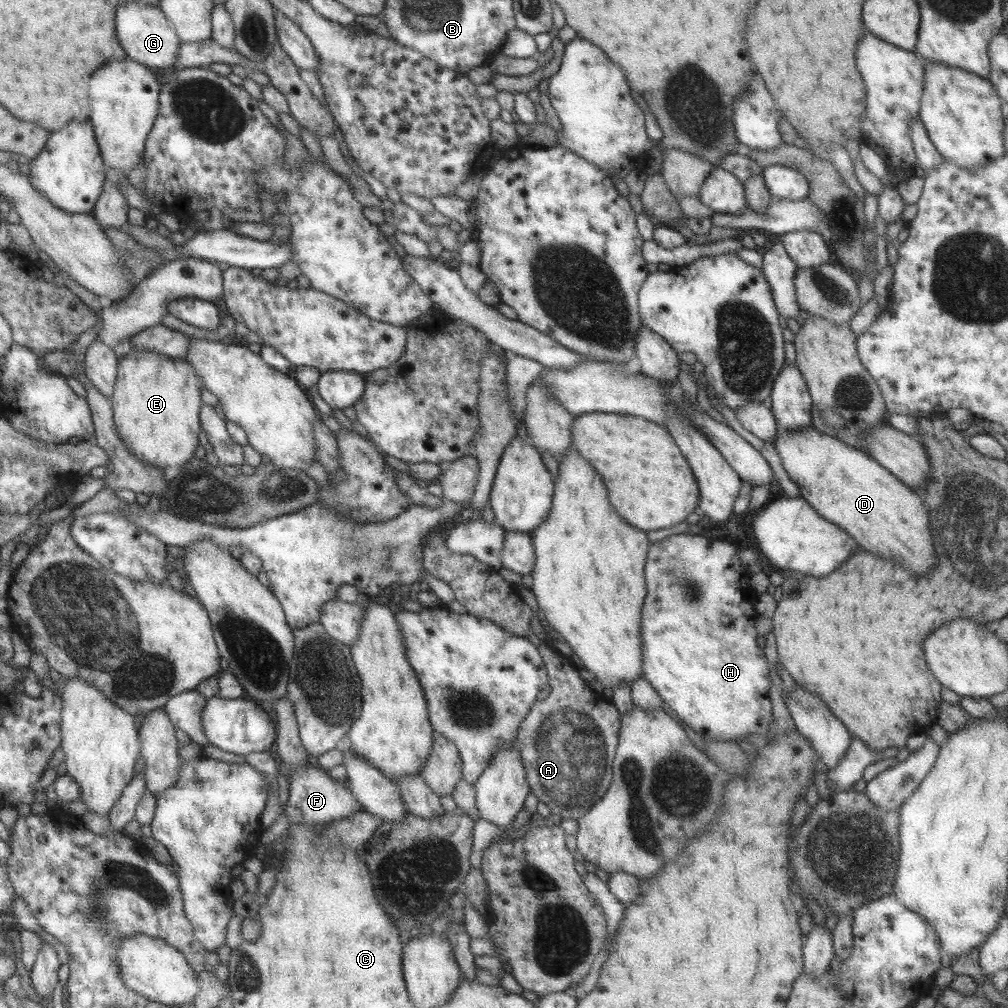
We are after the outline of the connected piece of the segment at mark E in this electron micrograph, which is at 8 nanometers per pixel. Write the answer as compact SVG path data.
M131 349L118 361L113 394L109 398L112 419L117 436L123 446L135 457L151 466L161 468L180 468L194 455L199 436L200 424L198 410L203 402L199 399L201 379L195 376L192 366L182 358L163 356L147 350Z

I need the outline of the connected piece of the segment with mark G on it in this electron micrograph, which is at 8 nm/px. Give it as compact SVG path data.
M143 1L119 3L114 8L114 29L126 57L158 72L173 67L178 44L173 25L165 18L161 9Z

